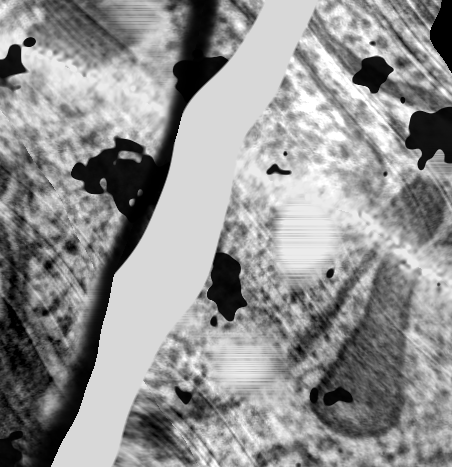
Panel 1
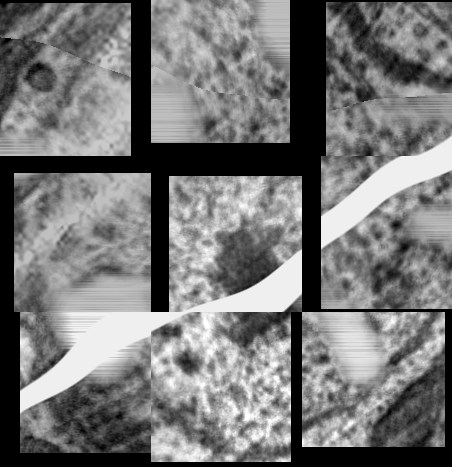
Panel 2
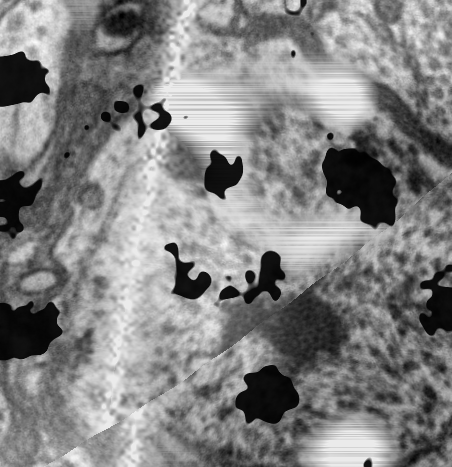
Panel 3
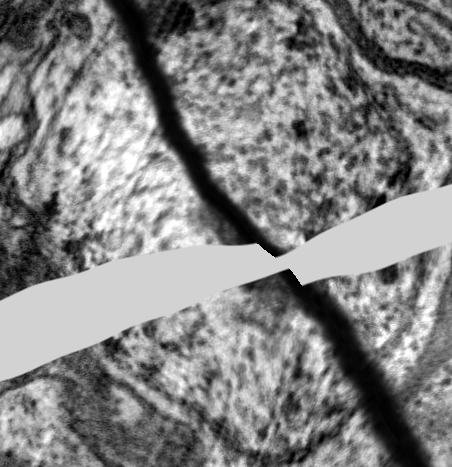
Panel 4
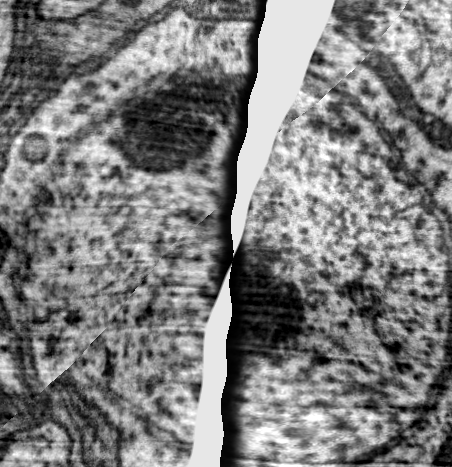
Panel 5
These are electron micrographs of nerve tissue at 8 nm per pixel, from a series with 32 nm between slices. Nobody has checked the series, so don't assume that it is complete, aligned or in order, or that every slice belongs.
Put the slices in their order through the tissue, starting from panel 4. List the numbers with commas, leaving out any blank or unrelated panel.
4, 3, 2, 5, 1

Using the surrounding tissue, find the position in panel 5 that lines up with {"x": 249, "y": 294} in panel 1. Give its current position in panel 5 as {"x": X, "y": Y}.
{"x": 344, "y": 368}

